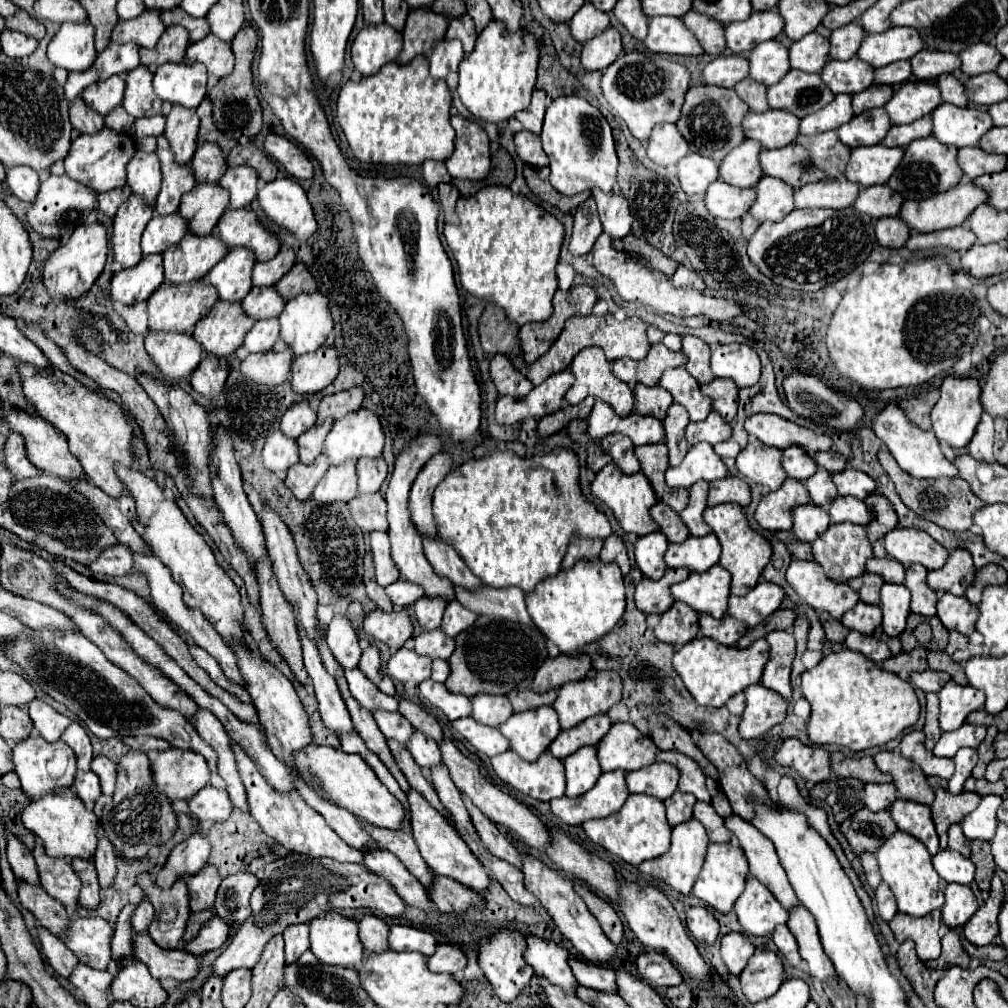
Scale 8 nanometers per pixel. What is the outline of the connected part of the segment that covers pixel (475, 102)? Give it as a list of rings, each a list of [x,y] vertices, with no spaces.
[[[493,19],[489,27],[485,27],[485,31],[477,37],[473,53],[461,61],[457,87],[461,103],[475,119],[483,119],[489,123],[511,119],[515,113],[529,107],[531,91],[537,77],[537,61],[539,49],[533,35],[523,31],[509,35],[503,23],[497,23]]]

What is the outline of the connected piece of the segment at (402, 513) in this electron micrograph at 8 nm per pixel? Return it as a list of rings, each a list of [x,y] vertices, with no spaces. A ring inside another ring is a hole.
[[[419,437],[415,439],[411,445],[407,445],[403,449],[403,453],[397,457],[395,461],[395,471],[393,477],[389,481],[387,493],[385,493],[385,501],[387,501],[387,521],[389,521],[389,541],[391,541],[391,559],[399,571],[399,577],[421,585],[425,589],[425,597],[443,597],[445,601],[453,601],[455,599],[455,591],[451,583],[445,583],[445,579],[437,579],[437,575],[433,575],[433,567],[429,567],[429,561],[423,555],[423,543],[421,539],[417,539],[417,533],[413,531],[413,525],[409,523],[409,513],[407,513],[407,499],[409,499],[409,491],[411,485],[417,477],[417,473],[421,471],[421,467],[435,455],[435,451],[441,449],[441,441],[437,437]]]

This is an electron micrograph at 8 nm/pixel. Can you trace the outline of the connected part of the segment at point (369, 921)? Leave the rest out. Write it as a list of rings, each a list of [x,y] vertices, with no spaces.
[[[369,913],[357,925],[359,925],[359,939],[361,939],[363,949],[367,953],[389,949],[389,945],[387,945],[389,925],[383,919],[379,919],[373,913]]]

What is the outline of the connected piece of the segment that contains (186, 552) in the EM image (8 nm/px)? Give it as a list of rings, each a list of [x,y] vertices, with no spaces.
[[[115,465],[115,471],[137,503],[137,513],[133,519],[135,531],[145,539],[153,555],[163,559],[163,563],[173,571],[177,583],[181,583],[185,603],[189,603],[189,607],[193,609],[199,609],[225,641],[229,641],[231,637],[243,639],[243,605],[239,601],[239,591],[229,575],[217,565],[215,555],[203,541],[203,537],[189,525],[177,503],[173,499],[167,499],[165,491],[145,473],[127,465]]]

